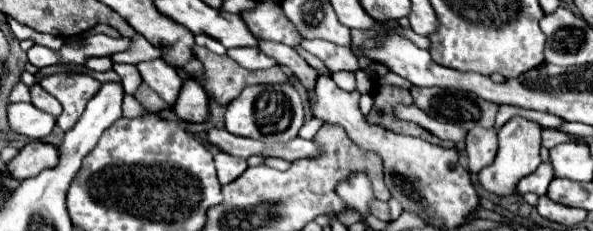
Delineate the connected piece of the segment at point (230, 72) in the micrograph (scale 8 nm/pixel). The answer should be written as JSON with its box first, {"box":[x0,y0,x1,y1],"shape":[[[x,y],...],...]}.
{"box":[195,46,289,104],"shape":[[[195,46],[195,56],[203,62],[205,74],[199,78],[209,98],[215,98],[219,104],[229,104],[241,94],[245,86],[253,84],[285,84],[289,78],[281,72],[281,66],[275,64],[269,70],[245,70],[237,66],[229,56],[217,56],[207,48]]]}

